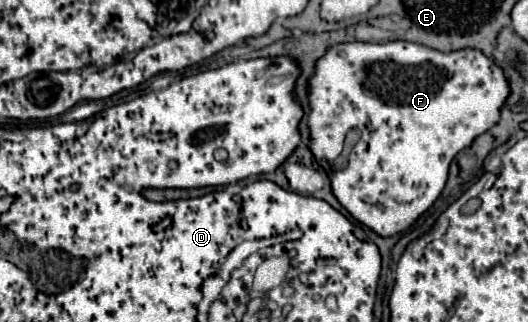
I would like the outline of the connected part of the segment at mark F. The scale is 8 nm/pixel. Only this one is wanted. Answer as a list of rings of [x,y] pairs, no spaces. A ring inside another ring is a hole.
[[[352,41],[330,45],[316,61],[314,73],[308,79],[308,147],[328,173],[332,193],[340,205],[362,225],[382,237],[390,237],[410,227],[438,199],[448,179],[450,161],[458,151],[468,147],[474,137],[498,123],[500,107],[508,93],[510,87],[502,69],[476,49],[436,53],[436,49],[408,41]],[[350,129],[360,129],[362,137],[352,147],[346,165],[338,165]]]

